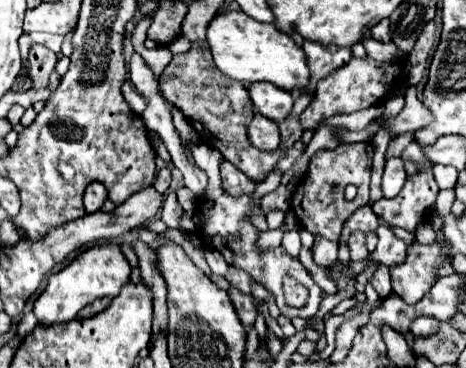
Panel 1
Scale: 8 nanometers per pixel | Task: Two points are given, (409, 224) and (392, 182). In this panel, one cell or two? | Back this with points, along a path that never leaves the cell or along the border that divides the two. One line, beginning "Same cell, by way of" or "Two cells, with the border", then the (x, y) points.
Two cells, with the border (384, 197), (388, 199), (395, 198), (395, 196), (397, 196), (397, 194), (401, 192), (402, 187), (405, 185), (406, 179), (408, 177)

